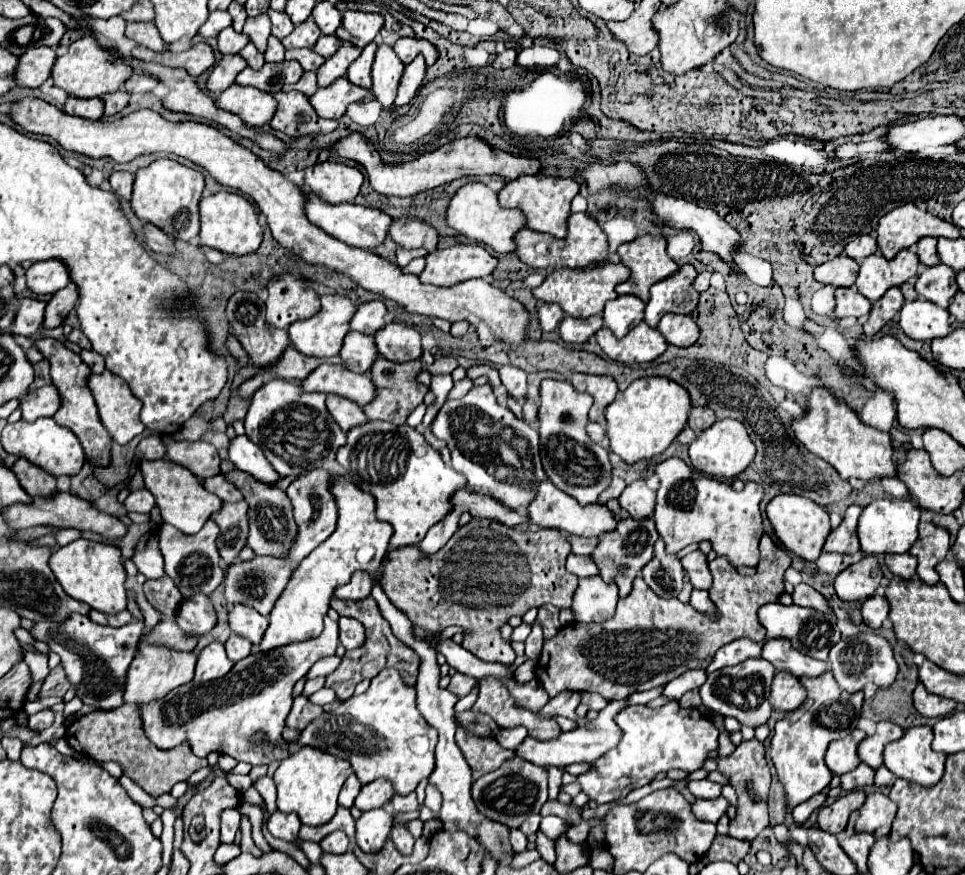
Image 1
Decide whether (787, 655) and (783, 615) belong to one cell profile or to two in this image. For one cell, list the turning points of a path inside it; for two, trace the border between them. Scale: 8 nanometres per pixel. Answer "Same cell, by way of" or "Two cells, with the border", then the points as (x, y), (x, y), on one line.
Two cells, with the border (766, 640), (787, 639), (795, 650), (811, 658), (827, 661)

